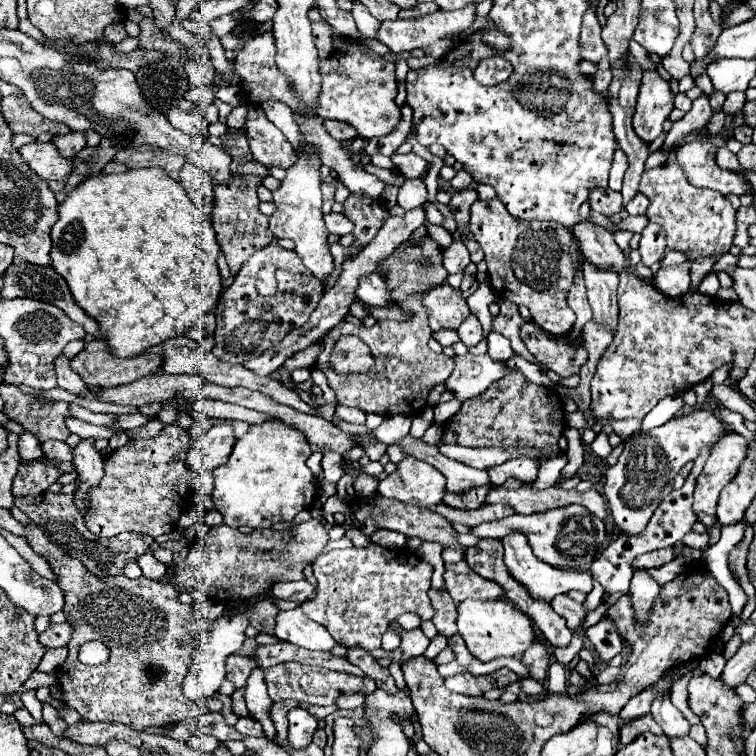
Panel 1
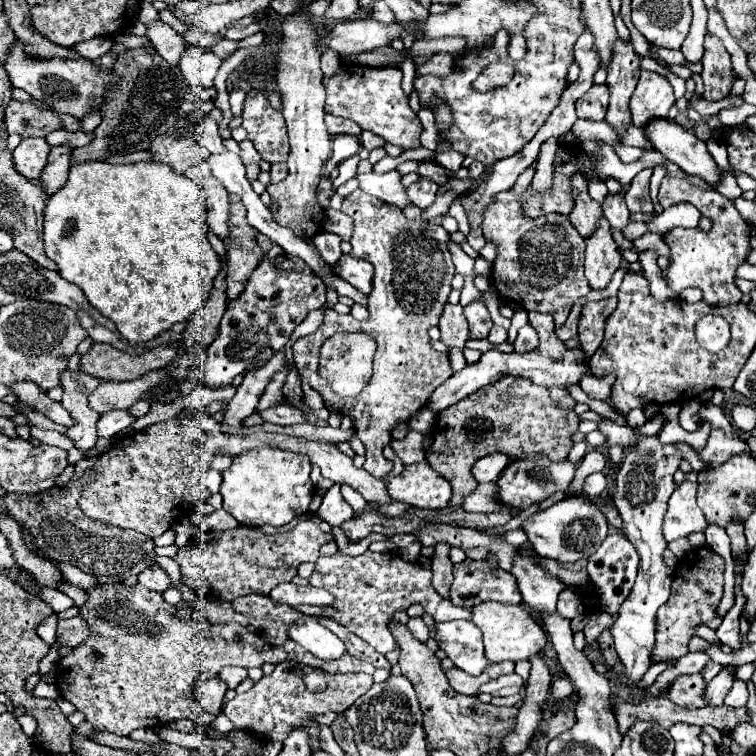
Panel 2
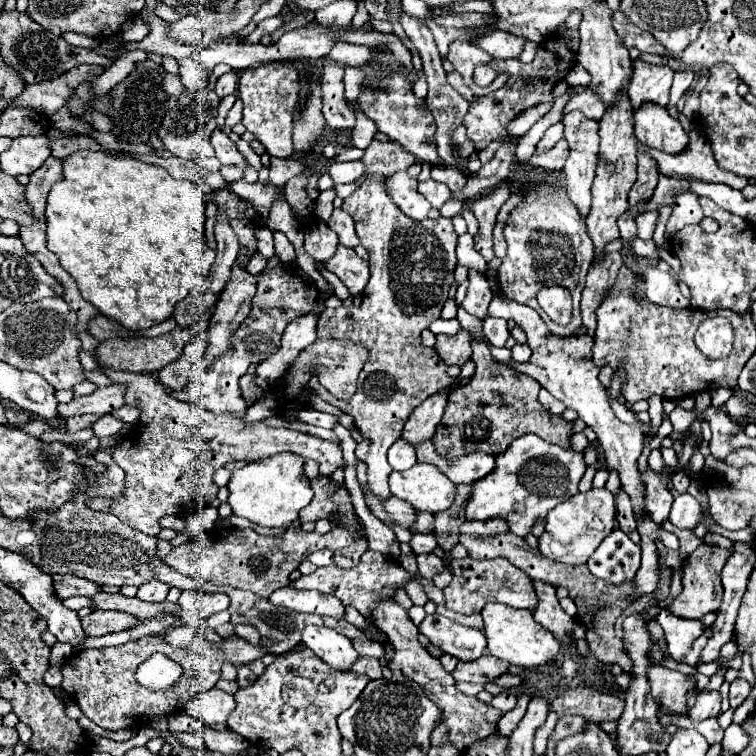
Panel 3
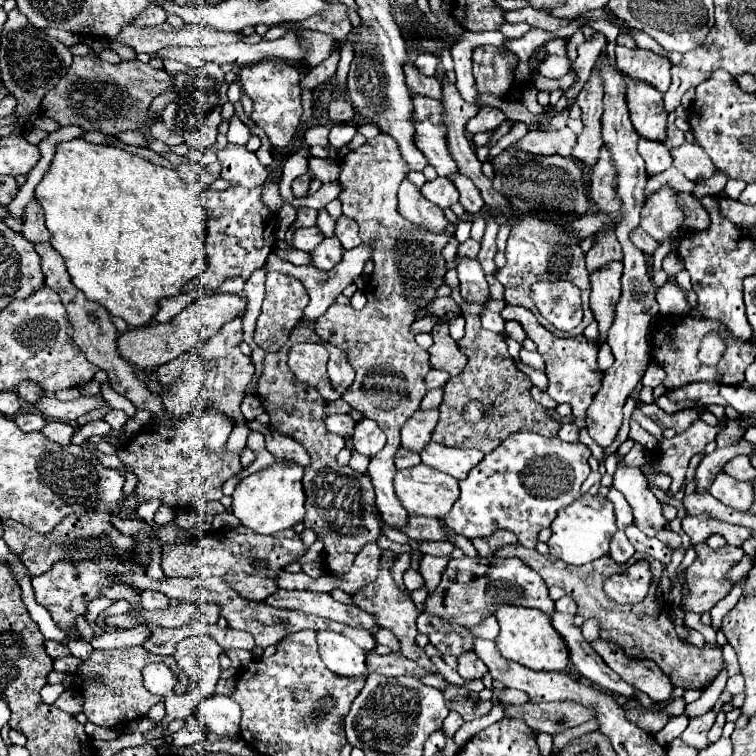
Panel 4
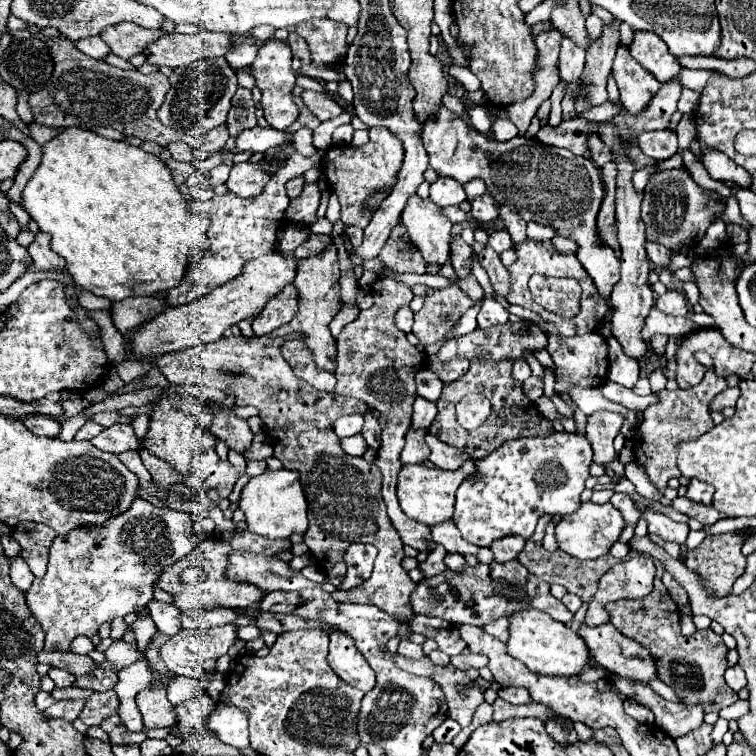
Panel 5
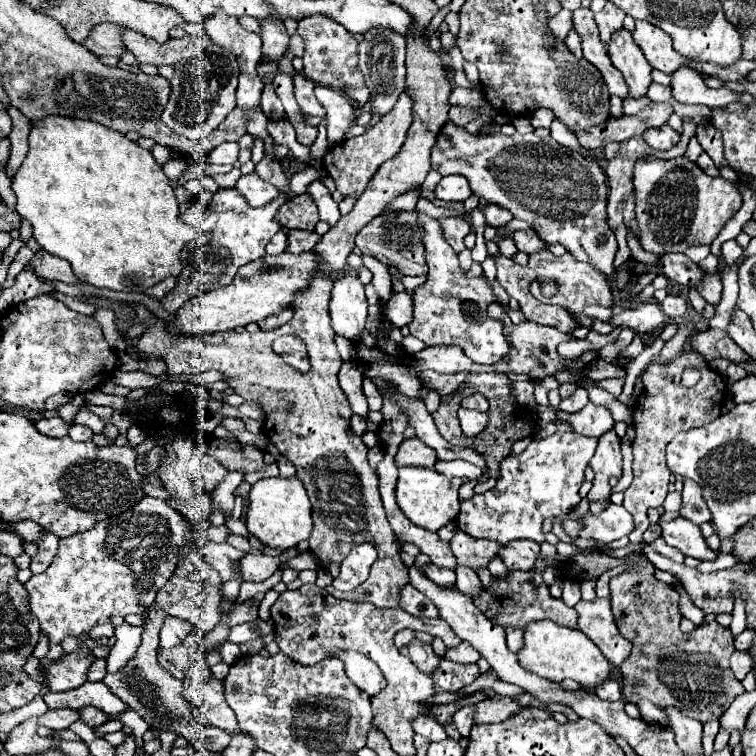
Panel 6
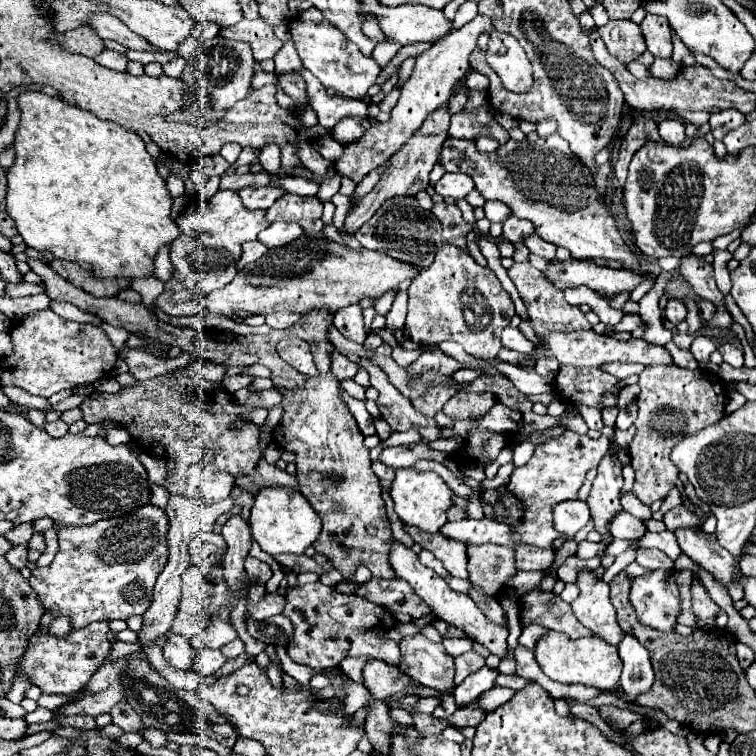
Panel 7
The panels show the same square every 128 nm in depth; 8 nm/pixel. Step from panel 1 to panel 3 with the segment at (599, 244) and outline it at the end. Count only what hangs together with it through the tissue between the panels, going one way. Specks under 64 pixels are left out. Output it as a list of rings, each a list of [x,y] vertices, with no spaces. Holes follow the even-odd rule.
[[[568,112],[564,116],[564,126],[566,126],[566,140],[570,144],[570,154],[564,166],[566,172],[566,190],[570,194],[570,200],[574,202],[574,206],[580,210],[582,216],[588,214],[590,208],[590,186],[592,186],[592,176],[594,176],[594,168],[596,168],[596,148],[598,148],[598,120],[588,118],[584,112]]]

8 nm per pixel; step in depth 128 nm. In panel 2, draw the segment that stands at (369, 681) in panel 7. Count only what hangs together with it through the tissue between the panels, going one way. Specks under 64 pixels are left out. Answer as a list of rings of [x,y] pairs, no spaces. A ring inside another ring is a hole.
[[[300,618],[296,624],[292,624],[288,636],[322,660],[336,660],[346,654],[344,642],[314,618]]]

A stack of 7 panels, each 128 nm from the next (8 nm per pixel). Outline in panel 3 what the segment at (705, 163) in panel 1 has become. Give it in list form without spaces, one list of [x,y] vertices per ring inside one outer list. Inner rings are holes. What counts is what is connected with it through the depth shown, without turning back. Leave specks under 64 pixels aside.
[[[644,102],[634,110],[634,136],[646,146],[670,154],[682,152],[688,144],[682,124],[654,102]]]

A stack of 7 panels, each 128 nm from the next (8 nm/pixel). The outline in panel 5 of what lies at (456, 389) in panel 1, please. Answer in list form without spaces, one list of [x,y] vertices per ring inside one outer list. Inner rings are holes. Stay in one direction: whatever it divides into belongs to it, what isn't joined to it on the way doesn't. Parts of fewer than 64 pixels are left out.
[[[544,330],[548,336],[548,352],[556,364],[556,392],[568,392],[570,386],[582,386],[582,388],[596,388],[608,380],[608,370],[598,370],[602,366],[608,366],[608,344],[606,338],[598,332],[590,332],[584,336],[556,336]],[[562,376],[562,378],[560,378]],[[408,430],[406,446],[400,454],[402,464],[424,464],[428,460],[428,446],[424,442],[426,430]],[[644,512],[642,514],[648,520],[648,532],[658,534],[662,540],[666,542],[676,542],[676,544],[684,544],[688,538],[688,524],[684,522],[674,522],[668,516],[656,514],[656,512]]]

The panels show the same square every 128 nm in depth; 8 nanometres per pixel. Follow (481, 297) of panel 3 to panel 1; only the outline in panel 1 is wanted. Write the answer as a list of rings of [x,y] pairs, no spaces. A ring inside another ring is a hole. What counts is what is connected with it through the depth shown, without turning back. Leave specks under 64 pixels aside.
[[[470,314],[466,320],[464,320],[464,324],[458,328],[458,336],[460,336],[460,340],[470,348],[470,346],[476,346],[484,336],[482,336],[482,324],[480,324],[480,320],[474,316],[474,314]]]

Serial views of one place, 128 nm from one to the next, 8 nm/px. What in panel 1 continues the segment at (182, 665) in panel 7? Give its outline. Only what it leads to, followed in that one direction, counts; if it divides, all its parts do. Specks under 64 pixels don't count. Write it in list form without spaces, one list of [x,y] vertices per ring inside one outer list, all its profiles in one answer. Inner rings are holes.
[[[146,552],[144,556],[140,556],[138,560],[138,566],[142,568],[142,574],[150,580],[160,580],[164,574],[166,574],[166,566],[162,562],[158,562],[152,552]]]

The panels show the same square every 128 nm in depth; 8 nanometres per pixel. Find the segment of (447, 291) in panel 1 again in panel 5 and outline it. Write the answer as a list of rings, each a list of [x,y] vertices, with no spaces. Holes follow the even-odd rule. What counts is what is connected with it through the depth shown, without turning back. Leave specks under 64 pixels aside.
[[[428,356],[428,368],[438,374],[438,378],[444,384],[450,384],[454,380],[458,380],[460,376],[464,376],[468,372],[468,360],[452,360],[452,362],[442,362],[436,356]]]

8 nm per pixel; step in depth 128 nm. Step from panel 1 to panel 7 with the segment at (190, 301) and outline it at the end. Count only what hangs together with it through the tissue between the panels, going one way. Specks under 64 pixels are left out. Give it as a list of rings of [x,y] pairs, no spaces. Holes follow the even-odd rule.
[[[26,90],[20,92],[18,100],[18,108],[20,108],[20,124],[16,130],[16,138],[14,138],[14,150],[16,150],[16,160],[14,164],[6,170],[6,178],[8,178],[8,190],[6,190],[6,212],[8,216],[12,216],[12,220],[16,222],[18,234],[24,238],[26,246],[34,248],[34,250],[50,250],[54,252],[56,258],[60,260],[72,260],[78,262],[82,266],[94,266],[96,276],[128,276],[128,278],[142,278],[154,272],[154,254],[162,244],[172,242],[180,230],[174,224],[174,220],[170,218],[170,206],[172,206],[172,198],[166,190],[164,180],[158,176],[156,172],[156,164],[150,158],[150,154],[146,152],[146,146],[142,142],[142,138],[136,132],[128,132],[126,128],[122,128],[116,122],[110,120],[100,120],[98,116],[92,116],[92,112],[86,112],[78,106],[68,104],[62,98],[54,98],[54,96],[46,96],[42,92],[34,92],[34,90]]]

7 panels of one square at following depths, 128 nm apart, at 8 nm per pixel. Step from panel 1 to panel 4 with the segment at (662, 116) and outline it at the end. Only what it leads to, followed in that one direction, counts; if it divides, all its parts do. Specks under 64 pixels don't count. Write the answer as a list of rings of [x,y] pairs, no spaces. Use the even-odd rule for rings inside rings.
[[[607,20],[590,21],[587,26],[594,28],[599,32],[602,32],[606,36],[608,42],[615,41],[616,39],[614,33],[617,33],[617,27],[612,25]],[[618,46],[616,58],[618,58],[618,68],[624,74],[644,80],[644,82],[656,86],[660,92],[668,90],[672,62],[666,56],[660,56],[660,54],[656,54],[652,50],[644,50],[644,48]]]

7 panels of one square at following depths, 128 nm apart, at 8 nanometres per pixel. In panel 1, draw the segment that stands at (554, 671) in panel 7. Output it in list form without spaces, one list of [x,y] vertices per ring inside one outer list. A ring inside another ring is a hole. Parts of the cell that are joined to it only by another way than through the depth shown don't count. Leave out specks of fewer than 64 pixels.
[[[464,600],[458,604],[456,622],[458,622],[458,632],[462,634],[468,650],[482,662],[490,662],[500,656],[520,656],[536,640],[532,620],[506,600],[492,600],[492,602]]]

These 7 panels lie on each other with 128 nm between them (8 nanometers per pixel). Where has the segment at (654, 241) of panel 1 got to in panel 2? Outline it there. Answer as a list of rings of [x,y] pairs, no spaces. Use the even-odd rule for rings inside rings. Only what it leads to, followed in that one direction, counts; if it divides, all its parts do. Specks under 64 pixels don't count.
[[[642,252],[640,254],[640,266],[642,266],[642,272],[644,272],[644,278],[648,280],[648,286],[650,286],[650,294],[656,298],[656,300],[676,300],[678,296],[674,294],[674,290],[668,286],[668,280],[666,276],[662,274],[662,270],[658,268],[656,264],[656,254],[654,252]]]

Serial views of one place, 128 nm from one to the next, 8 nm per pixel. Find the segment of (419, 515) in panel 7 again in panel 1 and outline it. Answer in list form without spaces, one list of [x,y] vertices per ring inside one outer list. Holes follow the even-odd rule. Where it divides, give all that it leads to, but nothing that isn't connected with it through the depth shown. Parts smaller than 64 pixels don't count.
[[[406,456],[398,470],[386,476],[378,484],[378,494],[394,498],[406,504],[434,508],[442,502],[446,490],[446,480],[426,462],[420,462],[414,456]]]

